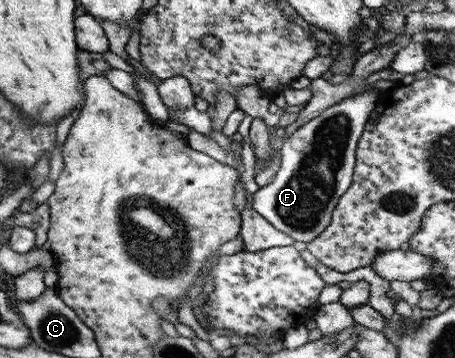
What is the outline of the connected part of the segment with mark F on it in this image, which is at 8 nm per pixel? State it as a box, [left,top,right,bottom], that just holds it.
[252,88,381,244]

